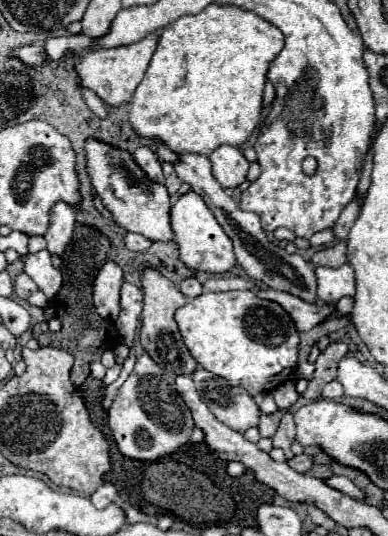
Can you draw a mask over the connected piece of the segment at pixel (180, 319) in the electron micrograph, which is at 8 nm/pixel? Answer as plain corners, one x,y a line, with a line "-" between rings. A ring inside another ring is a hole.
205,291
199,297
191,299
187,305
183,305
181,309
177,309
175,321
179,325
181,337
189,353
203,369
227,379
231,385
247,389
251,395
277,389
277,385
287,381
287,377
297,367
299,335
291,317
285,313
285,309
281,309
281,305
259,299
253,291
227,291
227,293

